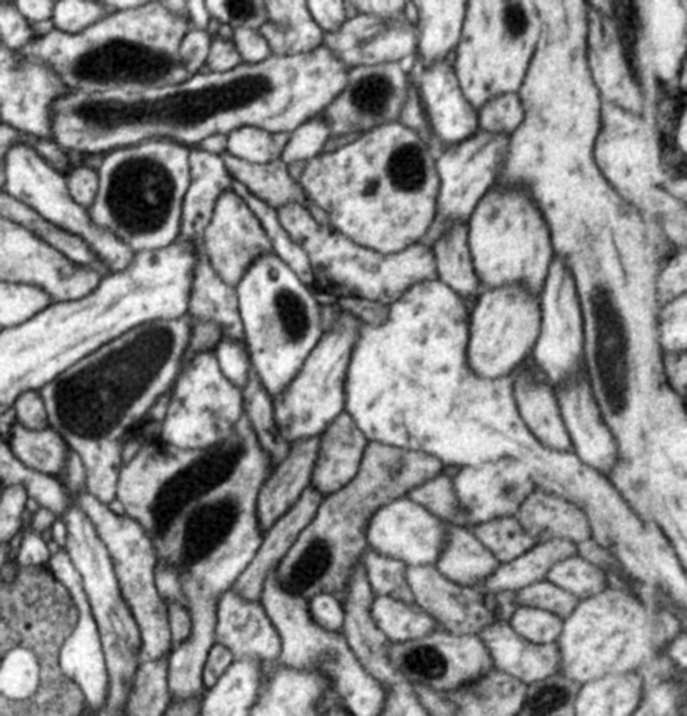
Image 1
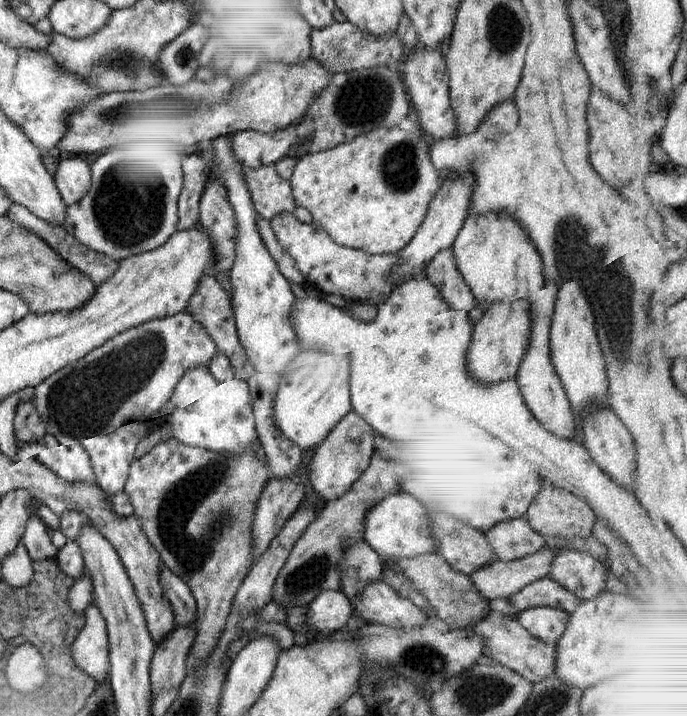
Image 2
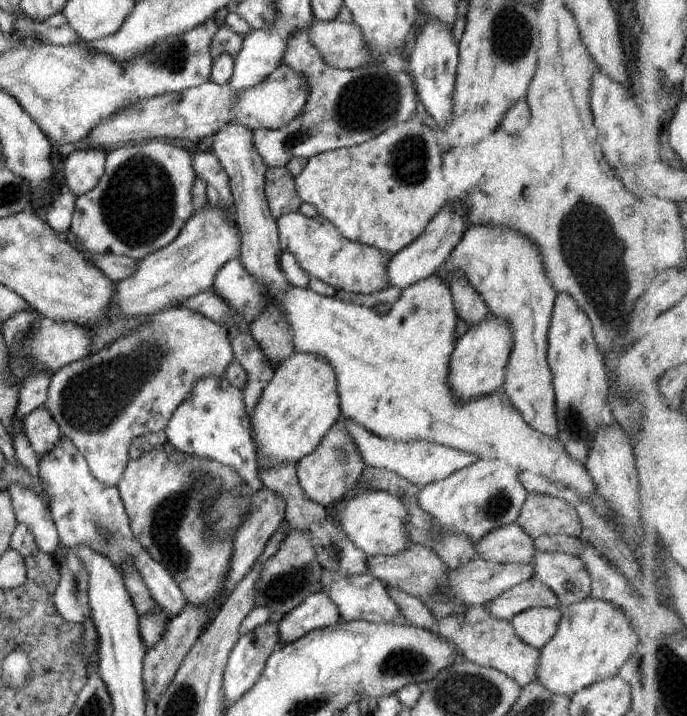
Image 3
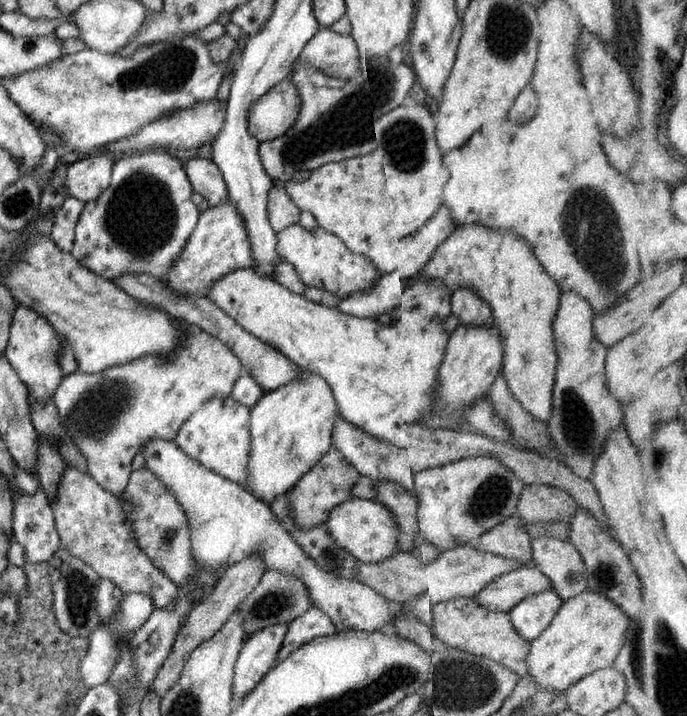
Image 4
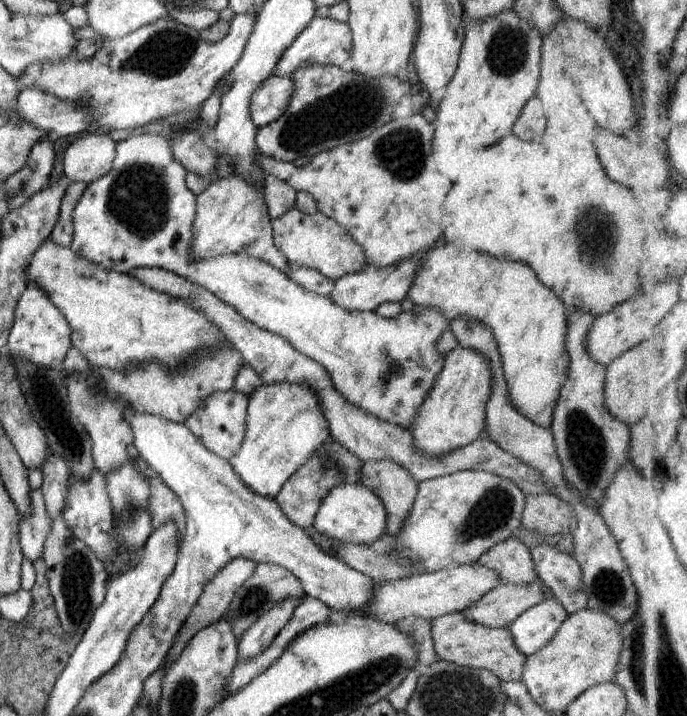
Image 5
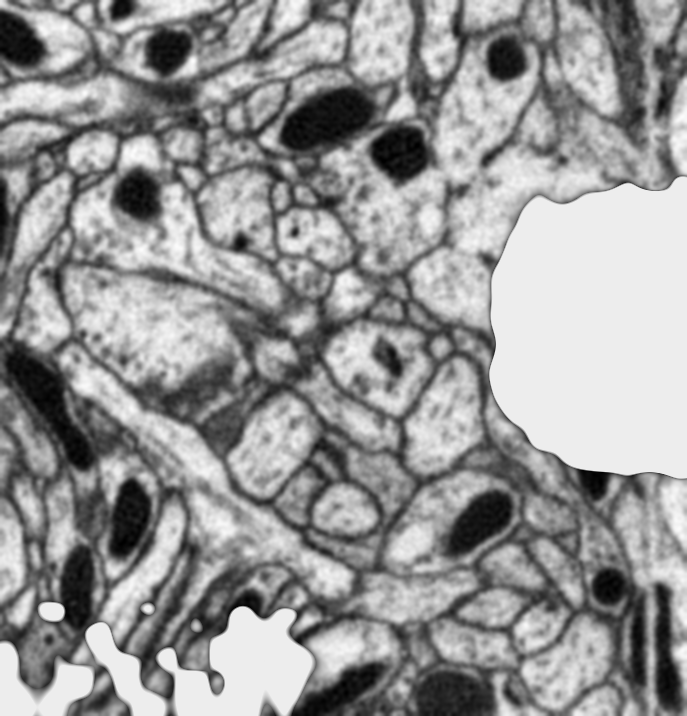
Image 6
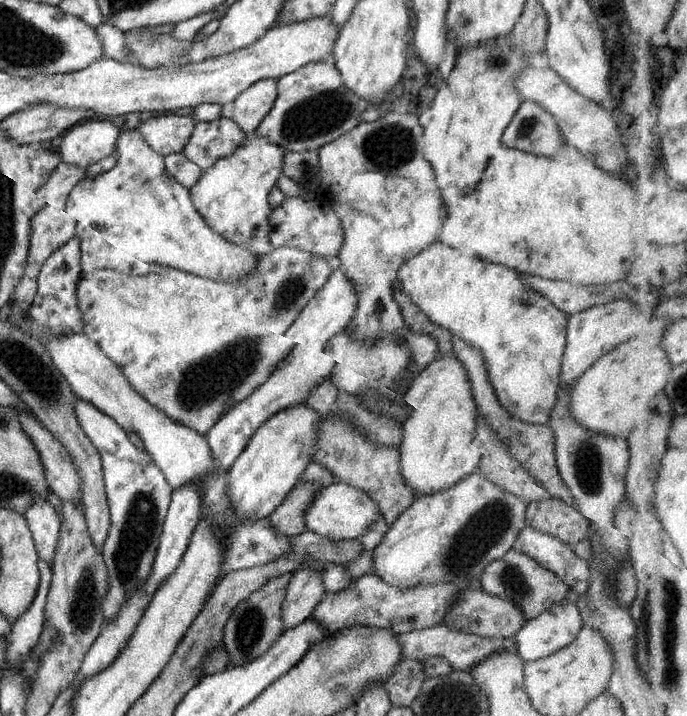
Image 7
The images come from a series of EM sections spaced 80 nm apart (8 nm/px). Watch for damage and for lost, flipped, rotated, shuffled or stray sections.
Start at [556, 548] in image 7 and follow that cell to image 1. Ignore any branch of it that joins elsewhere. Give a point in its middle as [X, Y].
[574, 574]

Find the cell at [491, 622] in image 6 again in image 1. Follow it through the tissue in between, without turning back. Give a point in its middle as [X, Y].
[545, 596]

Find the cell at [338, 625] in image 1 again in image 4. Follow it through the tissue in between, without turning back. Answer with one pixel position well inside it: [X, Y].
[315, 623]

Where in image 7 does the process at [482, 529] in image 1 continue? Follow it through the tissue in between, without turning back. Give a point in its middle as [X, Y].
[518, 578]

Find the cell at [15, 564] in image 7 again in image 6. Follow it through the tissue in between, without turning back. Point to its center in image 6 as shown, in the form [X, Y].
[9, 567]

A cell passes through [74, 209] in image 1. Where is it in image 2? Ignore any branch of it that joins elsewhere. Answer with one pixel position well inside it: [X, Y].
[18, 164]

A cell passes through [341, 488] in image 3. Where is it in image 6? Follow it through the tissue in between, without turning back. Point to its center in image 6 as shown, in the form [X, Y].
[294, 502]

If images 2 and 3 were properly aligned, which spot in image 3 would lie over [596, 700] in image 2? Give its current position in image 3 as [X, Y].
[587, 703]

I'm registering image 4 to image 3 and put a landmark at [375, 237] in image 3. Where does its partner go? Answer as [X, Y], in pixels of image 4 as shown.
[377, 249]

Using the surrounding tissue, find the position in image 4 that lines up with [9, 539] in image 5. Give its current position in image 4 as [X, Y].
[11, 551]

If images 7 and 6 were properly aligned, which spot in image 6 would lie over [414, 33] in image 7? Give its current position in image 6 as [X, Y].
[421, 37]

